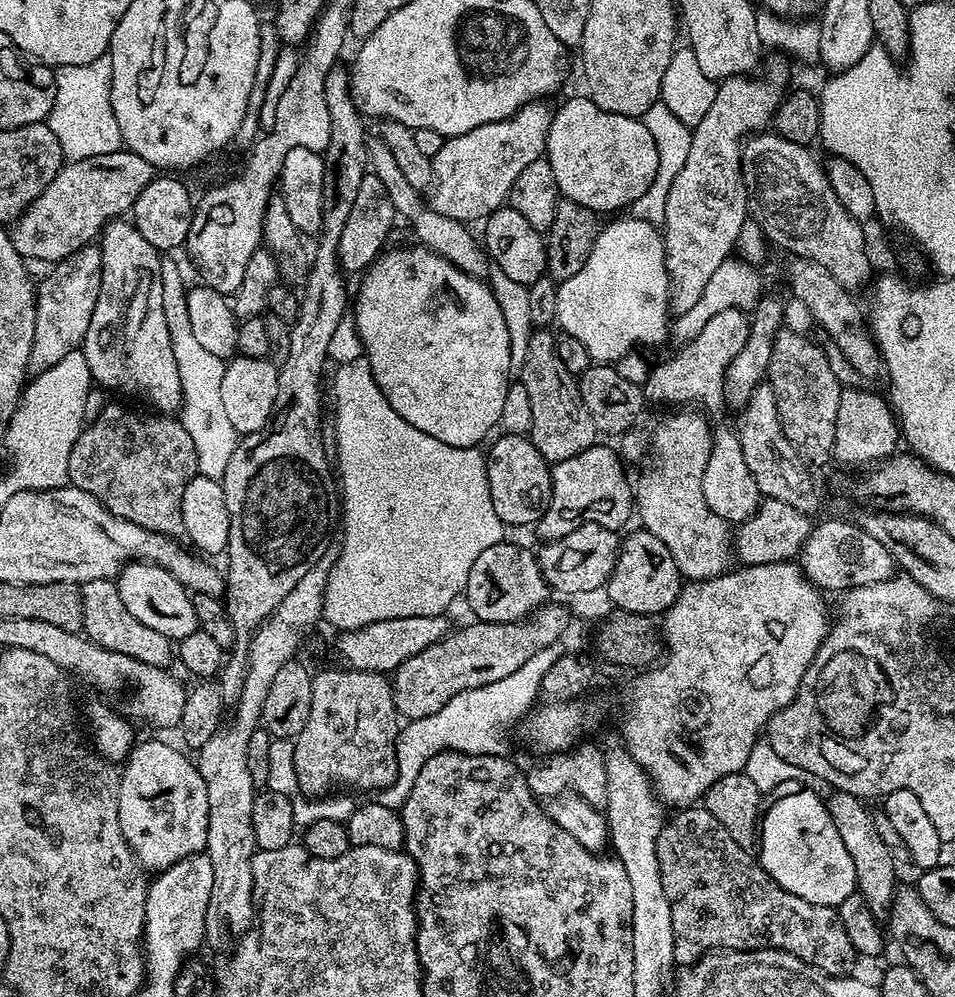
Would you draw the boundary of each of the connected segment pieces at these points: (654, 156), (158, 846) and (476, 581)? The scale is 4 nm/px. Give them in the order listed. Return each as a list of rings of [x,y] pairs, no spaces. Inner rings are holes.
[[[582,94],[553,111],[545,155],[561,195],[597,214],[620,210],[640,199],[662,164],[653,135],[639,117],[610,114]]]
[[[144,740],[141,744],[139,741],[123,761],[118,794],[118,826],[122,826],[122,838],[126,838],[140,867],[149,873],[164,872],[182,862],[182,858],[201,855],[207,849],[210,815],[206,782],[200,768],[193,761],[192,764],[178,749],[160,740]]]
[[[501,542],[482,550],[470,566],[469,581],[464,593],[468,596],[477,621],[486,624],[514,622],[532,615],[541,604],[549,599],[550,589],[544,581],[537,553],[520,544]]]

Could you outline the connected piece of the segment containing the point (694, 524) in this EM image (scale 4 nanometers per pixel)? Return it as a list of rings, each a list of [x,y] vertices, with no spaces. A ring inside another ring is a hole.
[[[699,411],[673,412],[676,412],[673,416],[658,421],[656,429],[652,432],[652,465],[649,466],[648,472],[641,474],[640,485],[635,485],[634,508],[638,513],[638,520],[640,516],[641,522],[644,523],[641,524],[643,531],[654,534],[654,538],[665,544],[685,581],[713,580],[716,576],[723,576],[734,564],[733,529],[721,513],[706,506],[706,498],[702,494],[702,474],[710,458],[714,428],[713,425],[708,425],[709,417]]]

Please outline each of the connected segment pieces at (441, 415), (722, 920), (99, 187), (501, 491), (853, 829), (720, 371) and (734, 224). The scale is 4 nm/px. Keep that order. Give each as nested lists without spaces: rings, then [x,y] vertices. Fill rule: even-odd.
[[[423,246],[415,247],[396,248],[393,252],[388,250],[377,256],[375,262],[363,273],[364,281],[361,282],[360,289],[357,292],[355,289],[354,315],[357,334],[361,338],[363,355],[368,361],[374,382],[382,390],[386,402],[390,402],[390,406],[394,406],[394,410],[398,410],[398,414],[402,414],[402,418],[406,418],[406,422],[410,422],[410,426],[418,426],[418,430],[422,430],[422,434],[430,434],[430,438],[438,438],[438,442],[446,442],[446,446],[474,448],[483,445],[489,439],[488,431],[499,425],[502,405],[510,383],[510,373],[512,372],[510,334],[506,330],[506,318],[502,318],[502,310],[494,298],[491,287],[481,277],[463,272],[459,266],[451,264],[437,252],[431,252],[430,249]]]
[[[703,806],[681,808],[675,815],[658,834],[658,870],[662,874],[662,890],[666,890],[666,898],[670,898],[674,934],[683,947],[685,944],[688,948],[704,948],[700,950],[737,952],[750,948],[780,948],[831,976],[846,976],[853,971],[851,968],[858,961],[858,954],[833,905],[806,902],[806,898],[782,890],[759,859],[749,849],[738,846],[738,842],[730,838],[726,826]]]
[[[121,150],[114,154],[98,154],[98,158],[82,158],[70,160],[58,170],[56,177],[30,202],[30,206],[17,218],[10,228],[10,235],[14,242],[14,250],[23,256],[25,261],[48,260],[55,262],[65,260],[70,254],[82,250],[93,243],[101,231],[110,221],[131,213],[134,202],[142,190],[154,178],[154,169],[146,158],[138,158],[138,154]]]
[[[504,432],[496,441],[494,440],[487,445],[484,462],[486,482],[490,482],[490,502],[494,502],[494,514],[498,514],[498,518],[506,526],[534,526],[544,517],[544,511],[550,506],[550,461],[542,458],[542,454],[538,454],[534,442],[528,436]]]
[[[833,791],[832,797],[827,797],[828,813],[838,830],[838,838],[846,845],[846,851],[850,854],[850,862],[854,862],[854,874],[856,875],[856,886],[866,898],[866,906],[877,918],[887,917],[892,911],[892,899],[896,897],[898,883],[896,884],[896,872],[898,865],[886,850],[886,842],[878,835],[878,826],[874,826],[874,818],[870,808],[867,808],[865,801],[854,794]]]
[[[739,308],[722,310],[707,322],[698,336],[684,347],[677,347],[673,356],[665,358],[652,368],[648,381],[643,381],[645,397],[656,404],[676,404],[672,406],[695,406],[705,413],[725,411],[724,379],[734,354],[746,346],[750,320]]]
[[[772,54],[768,57],[762,64],[764,76],[745,74],[719,81],[710,110],[707,110],[706,116],[692,128],[690,150],[682,157],[681,164],[684,165],[677,170],[676,177],[668,184],[668,193],[664,196],[662,235],[670,289],[670,308],[676,316],[685,314],[698,298],[702,297],[706,282],[713,277],[714,270],[733,255],[742,234],[742,226],[749,223],[748,191],[740,173],[742,138],[763,133],[767,129],[764,127],[767,124],[769,127],[773,123],[776,108],[784,99],[786,89],[789,87],[787,86],[789,57],[784,54]]]

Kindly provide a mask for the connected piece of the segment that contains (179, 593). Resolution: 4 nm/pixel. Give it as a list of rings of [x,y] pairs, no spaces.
[[[147,562],[125,564],[115,581],[126,610],[130,610],[138,622],[158,630],[158,634],[166,634],[168,640],[178,642],[186,638],[186,634],[194,634],[199,629],[200,623],[194,614],[189,590],[178,582],[178,578],[174,578],[174,574],[162,570],[162,566]]]

